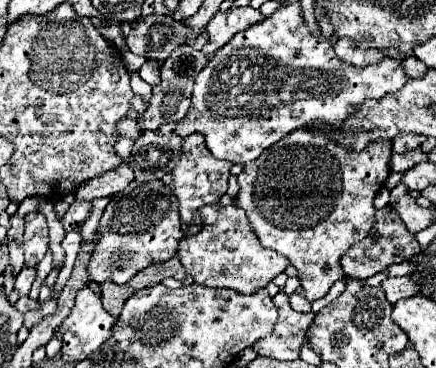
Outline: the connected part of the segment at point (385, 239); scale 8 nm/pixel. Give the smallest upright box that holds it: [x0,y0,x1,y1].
[340,206,420,280]

